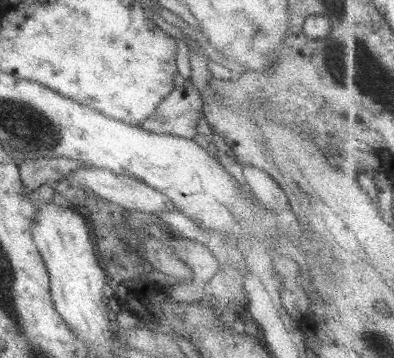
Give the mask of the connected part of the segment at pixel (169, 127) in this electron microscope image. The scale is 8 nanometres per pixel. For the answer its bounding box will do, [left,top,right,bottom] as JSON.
[138,84,203,139]

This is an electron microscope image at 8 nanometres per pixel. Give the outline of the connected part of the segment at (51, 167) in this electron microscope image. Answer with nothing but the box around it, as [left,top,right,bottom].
[18,156,86,194]

